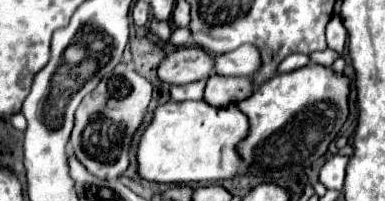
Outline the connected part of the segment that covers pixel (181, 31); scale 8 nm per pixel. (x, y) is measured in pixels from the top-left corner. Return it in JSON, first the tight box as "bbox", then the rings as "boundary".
{"bbox":[171,28,191,46],"boundary":[[[175,28],[171,34],[171,42],[175,46],[187,46],[191,40],[191,30],[189,28]]]}

